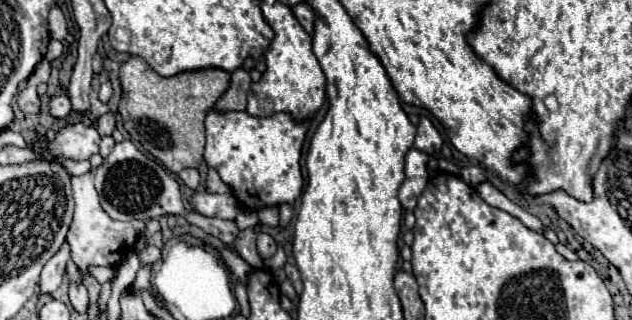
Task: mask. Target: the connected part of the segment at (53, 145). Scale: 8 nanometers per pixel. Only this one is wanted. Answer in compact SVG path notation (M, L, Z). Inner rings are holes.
M77 122L61 128L53 142L41 138L39 144L49 148L49 152L55 156L65 156L71 160L89 160L91 154L99 152L99 140L101 136L97 134L95 128Z

